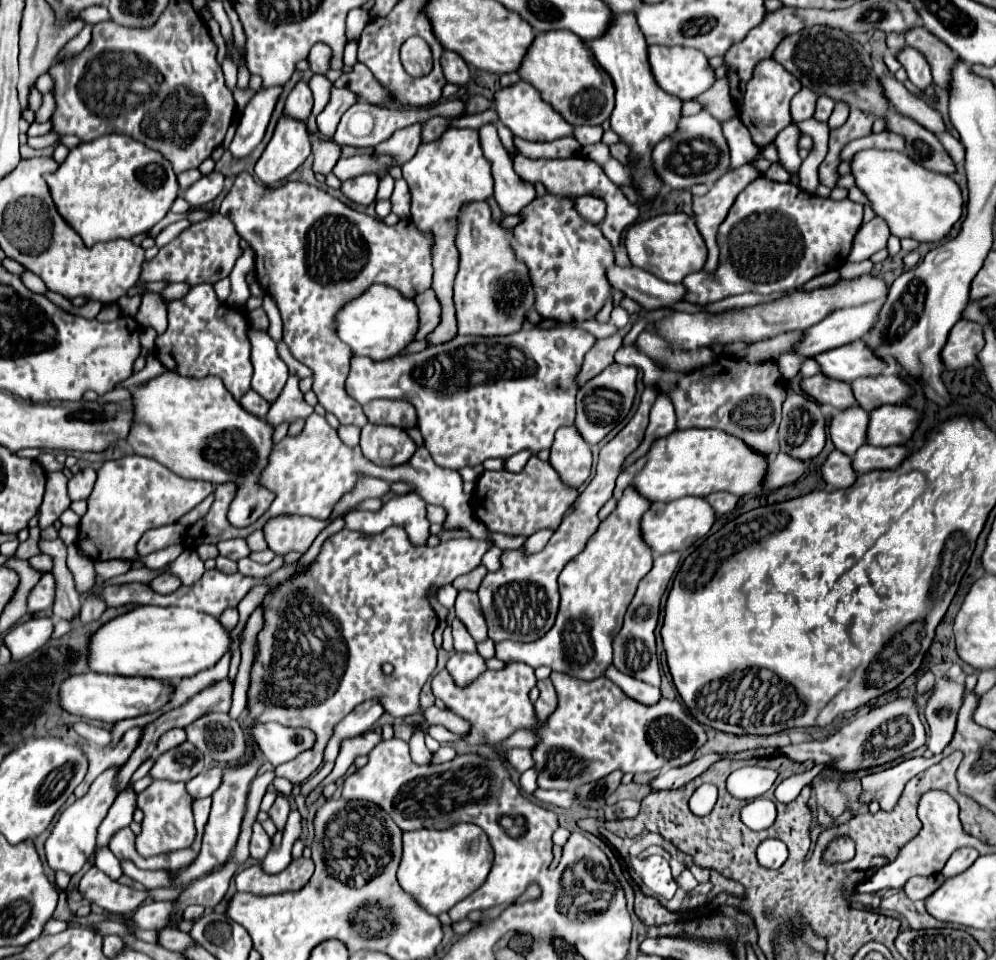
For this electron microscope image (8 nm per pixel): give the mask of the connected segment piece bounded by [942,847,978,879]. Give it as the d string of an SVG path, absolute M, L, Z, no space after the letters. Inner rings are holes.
M970 847L958 849L958 851L948 859L946 867L942 869L942 875L944 875L946 879L956 877L956 875L964 873L976 859L978 859L978 851L976 851L976 849L970 849Z

